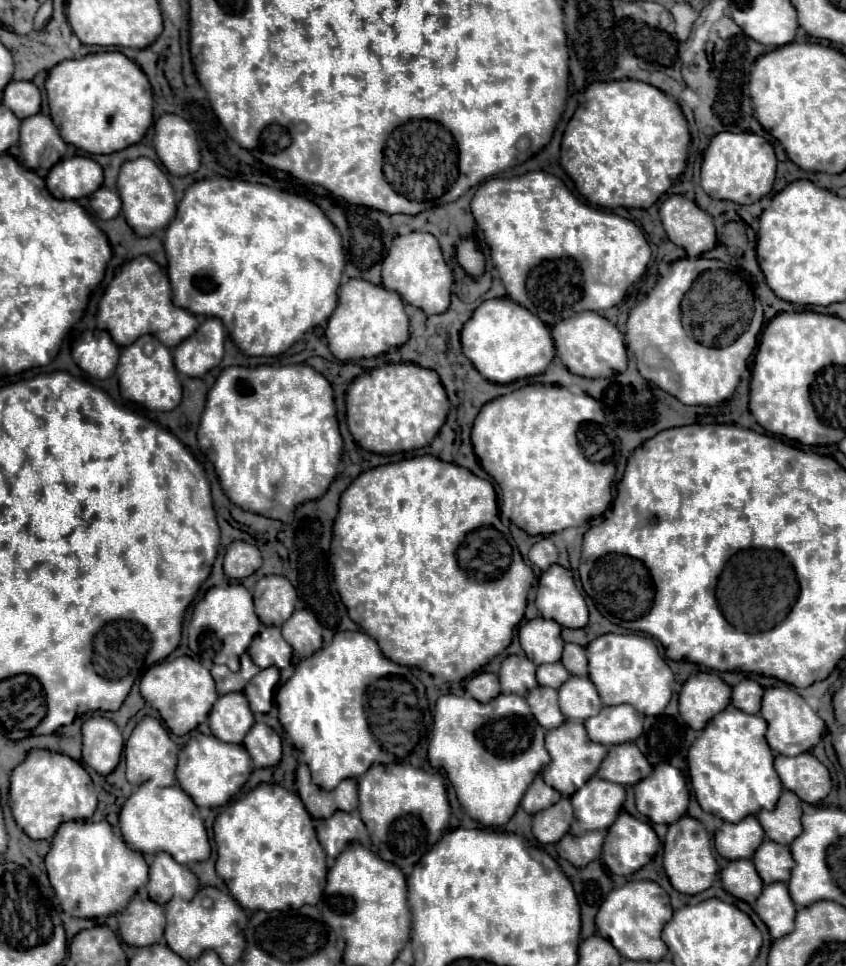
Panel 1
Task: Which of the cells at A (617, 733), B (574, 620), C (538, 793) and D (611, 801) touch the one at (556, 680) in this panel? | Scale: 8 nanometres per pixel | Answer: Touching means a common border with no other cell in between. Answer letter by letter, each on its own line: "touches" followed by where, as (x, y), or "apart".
A: apart
B: apart
C: apart
D: apart

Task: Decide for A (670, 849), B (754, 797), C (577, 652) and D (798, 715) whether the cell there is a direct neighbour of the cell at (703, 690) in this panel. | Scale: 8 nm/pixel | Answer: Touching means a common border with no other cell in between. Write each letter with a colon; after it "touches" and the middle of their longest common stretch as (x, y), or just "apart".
A: apart
B: touches (714, 716)
C: apart
D: apart

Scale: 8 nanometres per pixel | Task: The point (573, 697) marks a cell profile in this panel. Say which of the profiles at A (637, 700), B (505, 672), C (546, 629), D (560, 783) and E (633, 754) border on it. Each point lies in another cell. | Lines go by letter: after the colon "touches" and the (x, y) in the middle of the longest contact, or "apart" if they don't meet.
A: touches (596, 690)
B: apart
C: apart
D: touches (575, 719)
E: apart

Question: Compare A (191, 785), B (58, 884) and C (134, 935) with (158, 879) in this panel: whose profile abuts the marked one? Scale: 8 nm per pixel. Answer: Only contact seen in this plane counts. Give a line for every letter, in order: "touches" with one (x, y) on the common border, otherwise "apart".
A: apart
B: touches (147, 874)
C: touches (154, 900)

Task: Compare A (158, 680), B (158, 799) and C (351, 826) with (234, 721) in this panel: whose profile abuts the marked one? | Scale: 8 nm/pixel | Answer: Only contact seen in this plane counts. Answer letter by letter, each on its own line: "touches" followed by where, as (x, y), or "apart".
A: touches (211, 708)
B: apart
C: apart

